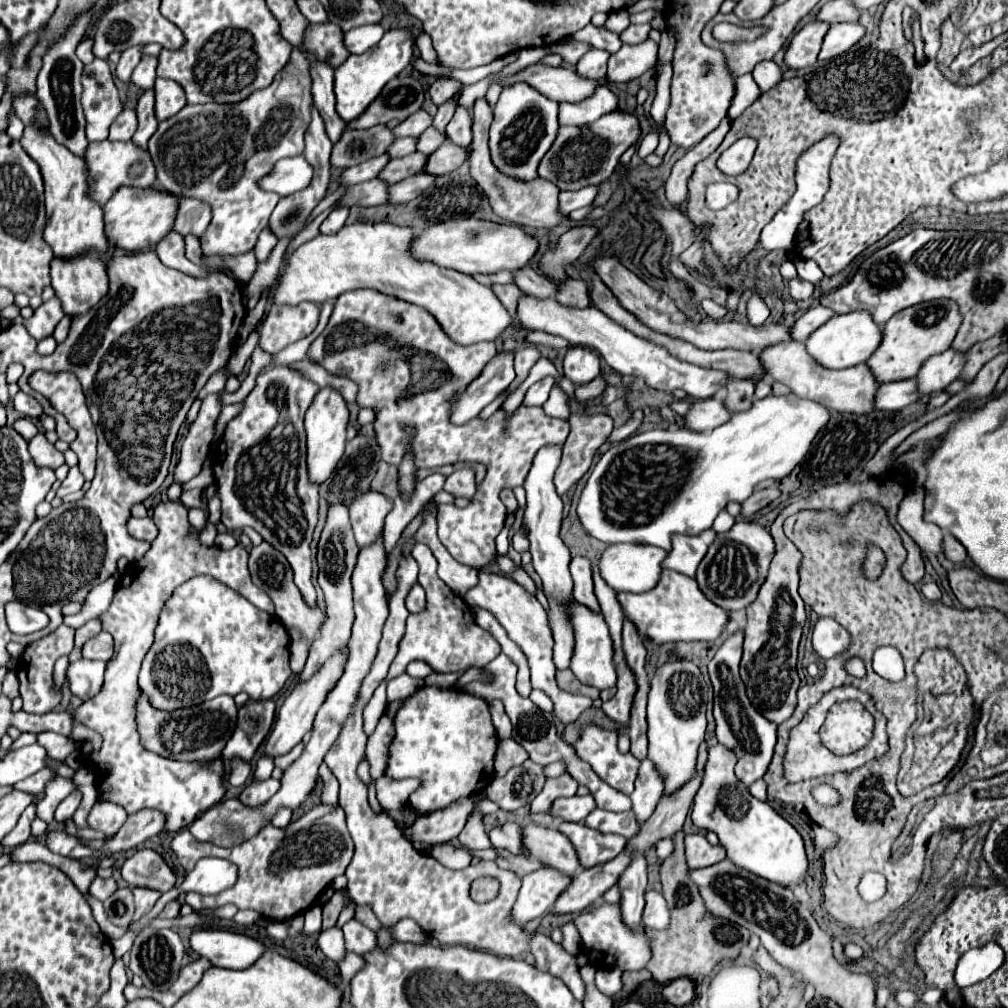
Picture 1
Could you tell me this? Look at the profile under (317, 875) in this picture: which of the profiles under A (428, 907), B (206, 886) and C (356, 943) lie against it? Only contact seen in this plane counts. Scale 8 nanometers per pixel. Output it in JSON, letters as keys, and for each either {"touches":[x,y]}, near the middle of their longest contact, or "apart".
{"A":{"touches":[349,834]},"B":{"touches":[219,891]},"C":"apart"}

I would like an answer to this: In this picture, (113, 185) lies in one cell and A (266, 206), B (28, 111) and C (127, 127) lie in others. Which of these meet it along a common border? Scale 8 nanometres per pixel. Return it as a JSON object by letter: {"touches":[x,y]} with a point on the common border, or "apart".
{"A":{"touches":[153,164]},"B":{"touches":[89,183]},"C":{"touches":[119,140]}}

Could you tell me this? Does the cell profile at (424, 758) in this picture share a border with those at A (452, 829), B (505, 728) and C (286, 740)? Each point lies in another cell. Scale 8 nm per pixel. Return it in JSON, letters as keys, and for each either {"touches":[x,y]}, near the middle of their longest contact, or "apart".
{"A":{"touches":[446,807]},"B":{"touches":[491,721]},"C":"apart"}

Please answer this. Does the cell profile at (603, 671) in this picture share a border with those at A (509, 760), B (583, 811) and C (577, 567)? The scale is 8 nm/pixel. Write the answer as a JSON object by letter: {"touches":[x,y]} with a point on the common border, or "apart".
{"A":"apart","B":"apart","C":{"touches":[587,607]}}

